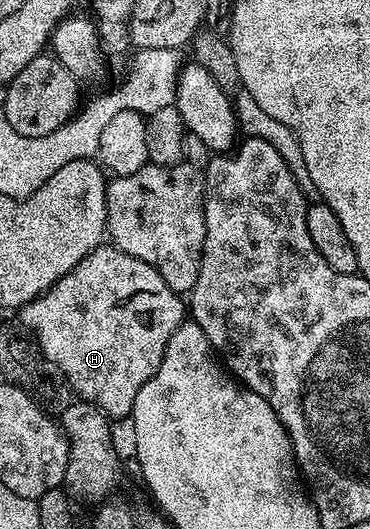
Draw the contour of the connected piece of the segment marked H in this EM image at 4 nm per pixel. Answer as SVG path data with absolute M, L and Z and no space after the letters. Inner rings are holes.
M103 244L84 256L72 272L52 284L39 298L21 307L21 314L21 325L38 343L42 355L61 370L69 389L81 401L98 407L107 418L117 420L133 415L136 392L140 392L156 368L160 368L168 340L172 340L172 334L182 325L188 310L156 268L144 264L144 260L136 260L136 256L128 256L113 244Z

